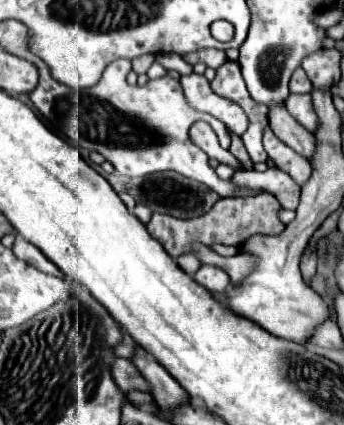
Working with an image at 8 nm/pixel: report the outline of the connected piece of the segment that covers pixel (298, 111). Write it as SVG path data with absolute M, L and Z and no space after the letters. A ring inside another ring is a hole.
M293 95L287 97L285 101L287 111L311 133L315 133L319 129L319 121L317 121L317 113L311 107L311 95Z

